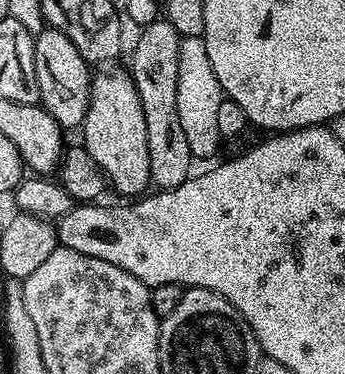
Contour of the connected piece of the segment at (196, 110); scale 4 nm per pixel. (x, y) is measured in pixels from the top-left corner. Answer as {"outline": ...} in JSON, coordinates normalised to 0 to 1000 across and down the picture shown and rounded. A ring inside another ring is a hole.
{"outline":[[[539,102],[519,123],[519,203],[510,219],[510,294],[522,340],[533,348],[562,422],[609,417],[646,382],[632,332],[632,297],[649,249],[626,198],[614,198],[614,166],[603,166],[603,134],[580,102]]]}

